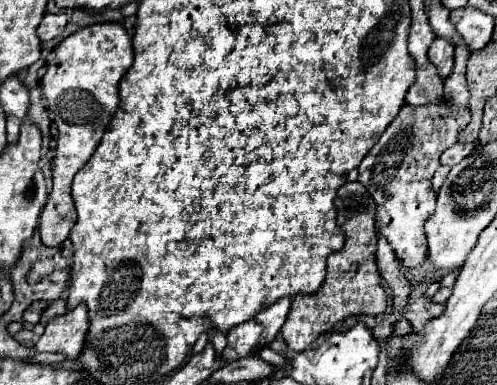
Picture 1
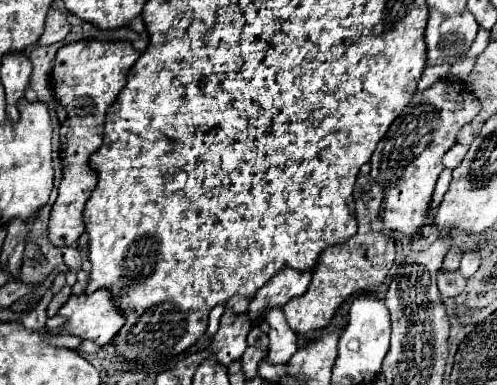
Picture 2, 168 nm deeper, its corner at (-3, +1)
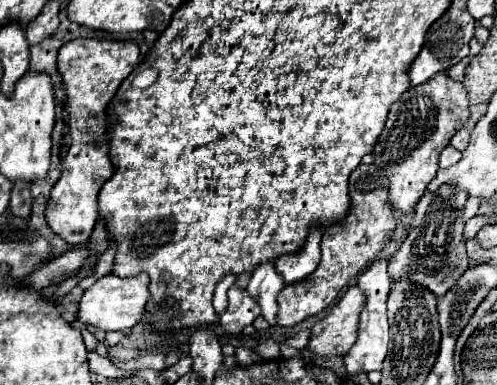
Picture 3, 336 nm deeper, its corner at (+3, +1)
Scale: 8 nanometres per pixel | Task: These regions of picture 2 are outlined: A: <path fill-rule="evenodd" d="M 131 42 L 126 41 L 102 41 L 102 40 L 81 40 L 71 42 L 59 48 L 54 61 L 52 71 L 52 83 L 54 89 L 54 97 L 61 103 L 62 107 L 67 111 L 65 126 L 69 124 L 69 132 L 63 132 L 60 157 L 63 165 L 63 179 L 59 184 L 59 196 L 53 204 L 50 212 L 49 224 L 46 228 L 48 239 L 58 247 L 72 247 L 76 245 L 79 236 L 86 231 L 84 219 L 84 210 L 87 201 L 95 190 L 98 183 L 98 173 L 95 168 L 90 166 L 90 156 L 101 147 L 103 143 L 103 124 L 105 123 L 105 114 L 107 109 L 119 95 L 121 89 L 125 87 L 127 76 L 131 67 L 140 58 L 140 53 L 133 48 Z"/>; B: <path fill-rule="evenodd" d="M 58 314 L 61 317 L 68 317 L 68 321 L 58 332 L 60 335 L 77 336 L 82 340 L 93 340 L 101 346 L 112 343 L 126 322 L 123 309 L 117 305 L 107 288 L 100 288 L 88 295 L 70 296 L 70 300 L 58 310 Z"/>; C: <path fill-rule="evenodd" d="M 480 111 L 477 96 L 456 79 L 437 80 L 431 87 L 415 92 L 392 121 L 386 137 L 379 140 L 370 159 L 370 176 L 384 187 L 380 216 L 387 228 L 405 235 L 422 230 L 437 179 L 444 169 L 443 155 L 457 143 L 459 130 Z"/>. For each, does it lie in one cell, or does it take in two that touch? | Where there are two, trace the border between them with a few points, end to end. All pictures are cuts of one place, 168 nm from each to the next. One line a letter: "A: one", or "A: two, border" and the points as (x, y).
A: one
B: one
C: one

